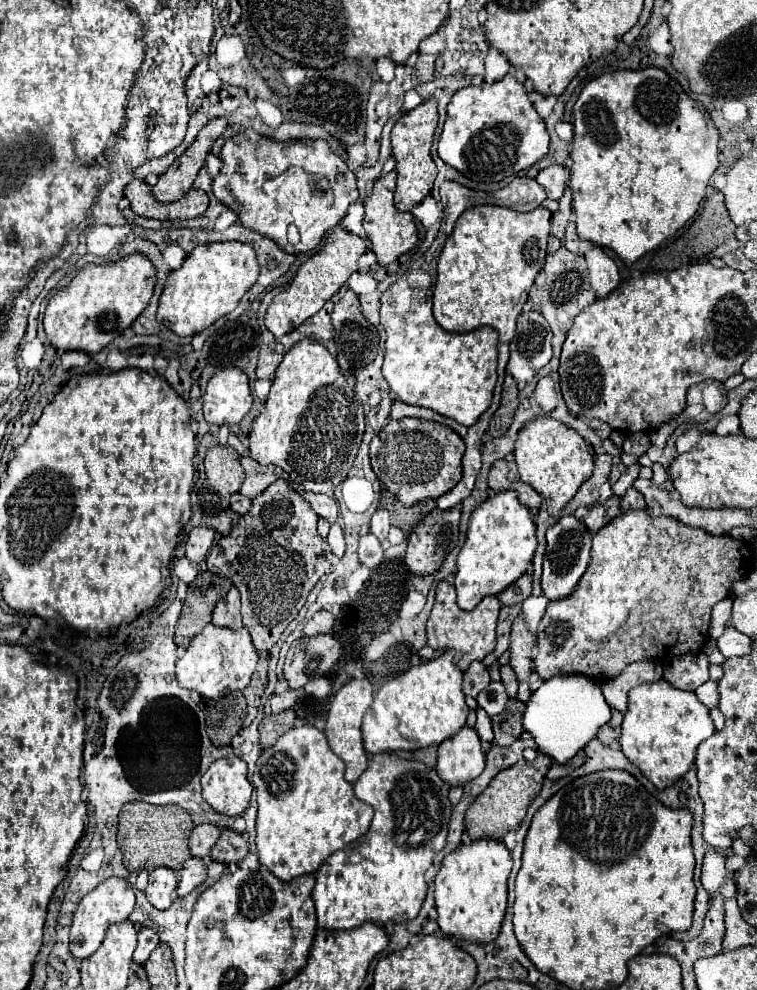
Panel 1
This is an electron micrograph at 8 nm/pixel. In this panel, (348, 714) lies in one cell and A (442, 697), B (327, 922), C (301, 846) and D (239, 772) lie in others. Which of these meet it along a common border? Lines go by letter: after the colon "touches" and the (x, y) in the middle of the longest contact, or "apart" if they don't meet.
A: touches (360, 729)
B: touches (364, 770)
C: touches (338, 757)
D: apart

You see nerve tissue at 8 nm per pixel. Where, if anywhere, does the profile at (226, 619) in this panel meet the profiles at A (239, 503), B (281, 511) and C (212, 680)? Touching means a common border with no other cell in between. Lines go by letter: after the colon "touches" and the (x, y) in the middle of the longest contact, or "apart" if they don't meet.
A: apart
B: touches (240, 603)
C: touches (225, 626)

